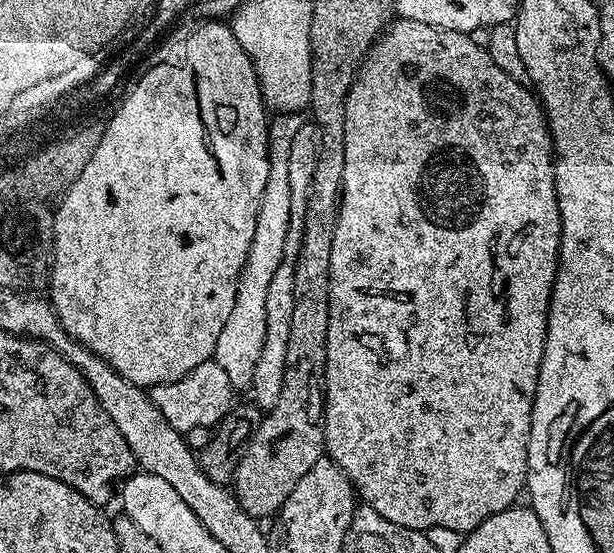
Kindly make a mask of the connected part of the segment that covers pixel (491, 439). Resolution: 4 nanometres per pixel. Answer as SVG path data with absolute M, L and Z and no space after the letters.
M398 17L390 21L385 33L373 43L353 87L349 89L345 105L345 151L343 152L343 184L341 185L341 205L337 212L335 240L331 240L331 288L329 289L329 319L327 320L327 364L325 365L325 448L328 457L353 481L353 489L364 505L375 508L383 520L399 524L408 530L428 532L431 528L455 528L462 536L469 533L483 520L508 510L522 497L527 486L529 472L529 437L531 436L531 412L539 380L539 368L543 360L543 348L547 340L547 320L549 301L553 295L553 285L557 275L557 264L561 260L561 217L555 192L553 175L553 137L549 135L549 124L536 94L528 85L515 81L495 60L491 60L488 49L476 42L476 37L460 34L458 30L439 28L423 24L419 20Z

